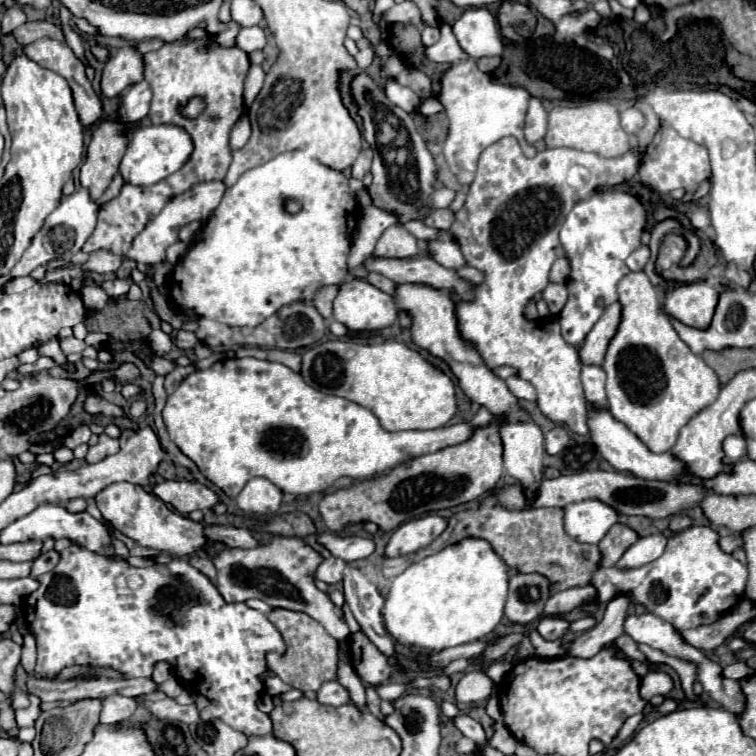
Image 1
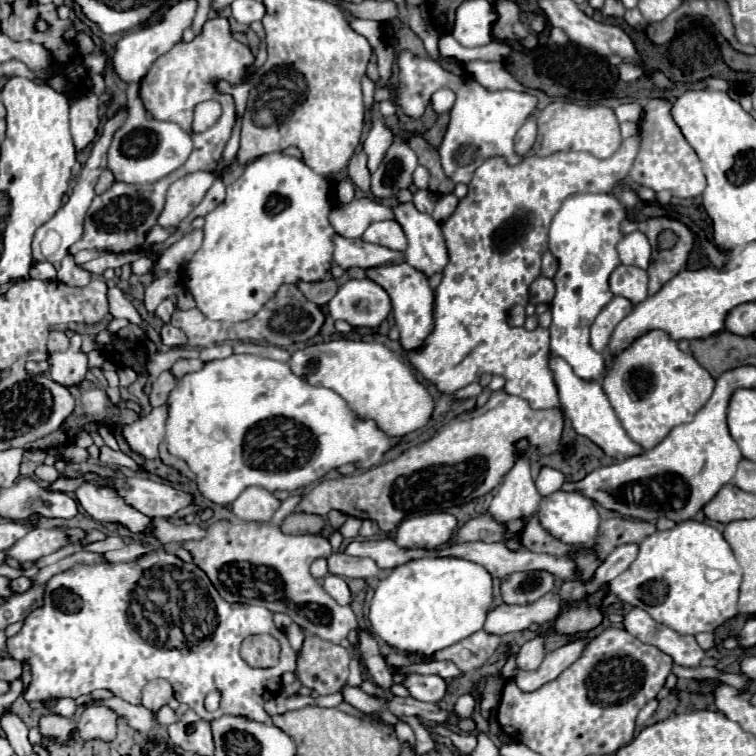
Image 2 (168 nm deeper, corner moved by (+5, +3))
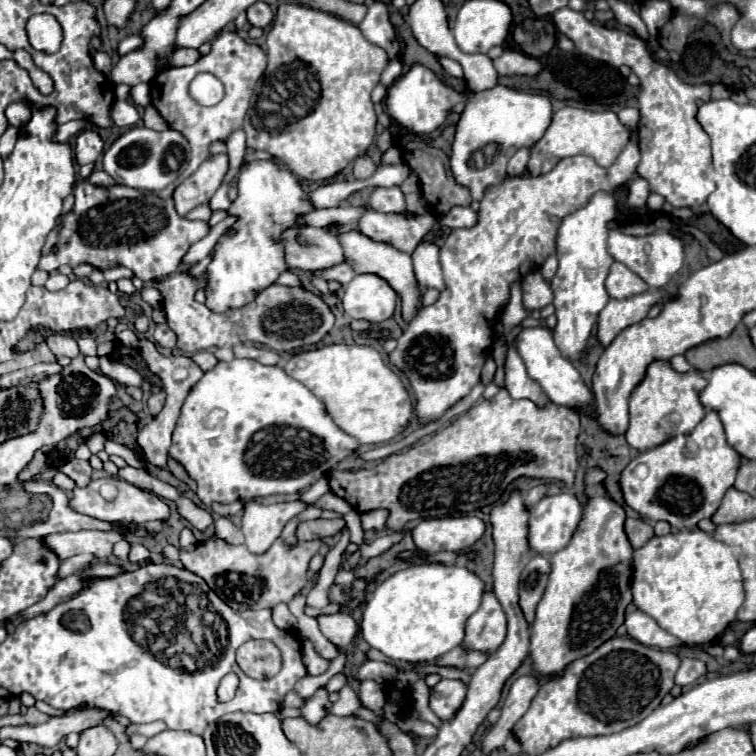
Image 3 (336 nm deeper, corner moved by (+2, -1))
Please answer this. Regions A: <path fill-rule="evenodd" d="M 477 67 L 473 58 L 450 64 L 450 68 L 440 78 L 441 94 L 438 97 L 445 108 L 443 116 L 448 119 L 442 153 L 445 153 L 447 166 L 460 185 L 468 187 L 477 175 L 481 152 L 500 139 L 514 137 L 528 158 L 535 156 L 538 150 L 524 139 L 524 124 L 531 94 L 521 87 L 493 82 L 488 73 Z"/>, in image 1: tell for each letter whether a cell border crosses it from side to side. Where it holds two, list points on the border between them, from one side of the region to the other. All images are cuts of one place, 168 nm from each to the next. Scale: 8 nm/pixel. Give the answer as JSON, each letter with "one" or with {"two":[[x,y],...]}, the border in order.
{"A":"one"}

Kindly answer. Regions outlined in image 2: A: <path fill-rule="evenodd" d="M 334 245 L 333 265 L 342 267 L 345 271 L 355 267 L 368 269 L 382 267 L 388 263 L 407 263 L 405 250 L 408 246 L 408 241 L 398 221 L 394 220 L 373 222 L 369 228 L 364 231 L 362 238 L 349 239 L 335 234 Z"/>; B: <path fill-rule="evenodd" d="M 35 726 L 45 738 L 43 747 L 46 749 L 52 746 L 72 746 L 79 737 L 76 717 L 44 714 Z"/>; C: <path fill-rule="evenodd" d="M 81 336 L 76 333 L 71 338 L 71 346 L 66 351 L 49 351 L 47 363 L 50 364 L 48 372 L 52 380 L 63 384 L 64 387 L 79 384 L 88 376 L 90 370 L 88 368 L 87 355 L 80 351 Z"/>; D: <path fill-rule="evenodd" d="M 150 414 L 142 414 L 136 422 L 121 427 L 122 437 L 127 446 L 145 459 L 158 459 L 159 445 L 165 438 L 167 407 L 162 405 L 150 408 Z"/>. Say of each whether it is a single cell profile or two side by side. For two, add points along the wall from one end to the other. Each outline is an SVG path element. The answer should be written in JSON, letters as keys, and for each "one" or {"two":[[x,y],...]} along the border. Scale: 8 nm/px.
{"A":{"two":[[361,238],[383,245],[404,252]]},"B":"one","C":"one","D":"one"}

